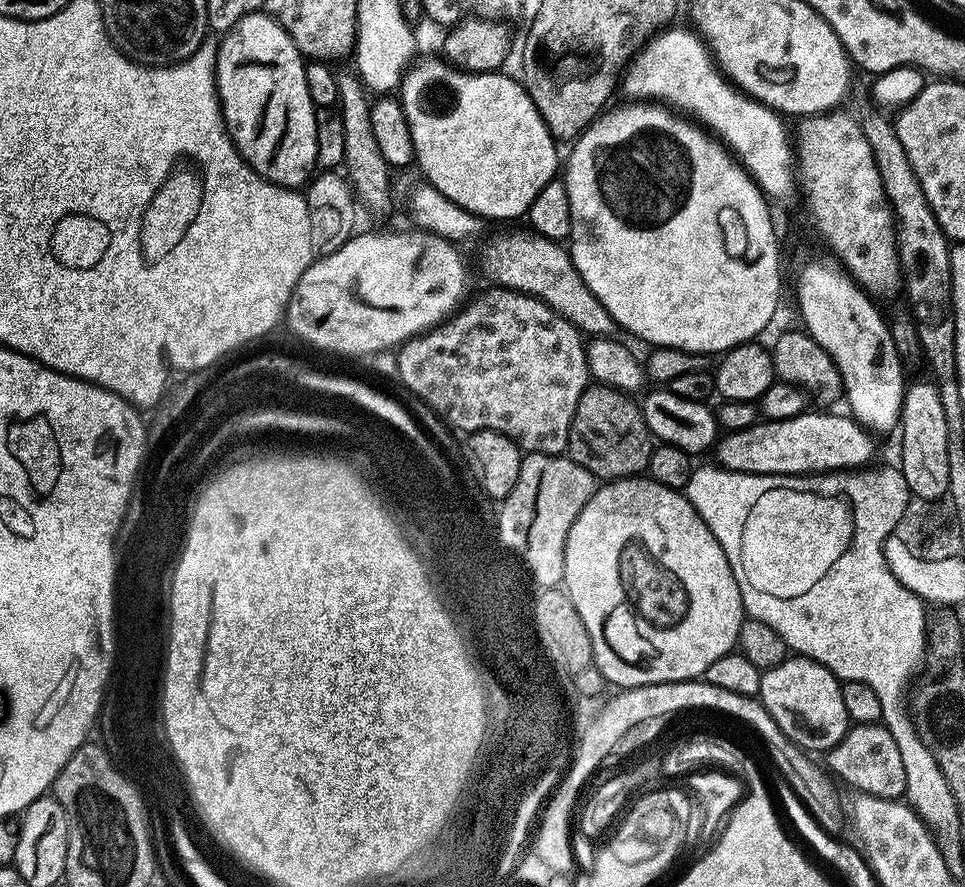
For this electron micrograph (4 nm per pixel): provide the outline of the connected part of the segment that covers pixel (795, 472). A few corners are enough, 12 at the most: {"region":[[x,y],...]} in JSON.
{"region":[[809,410],[732,432],[728,472],[855,472],[877,437],[851,415]]}

